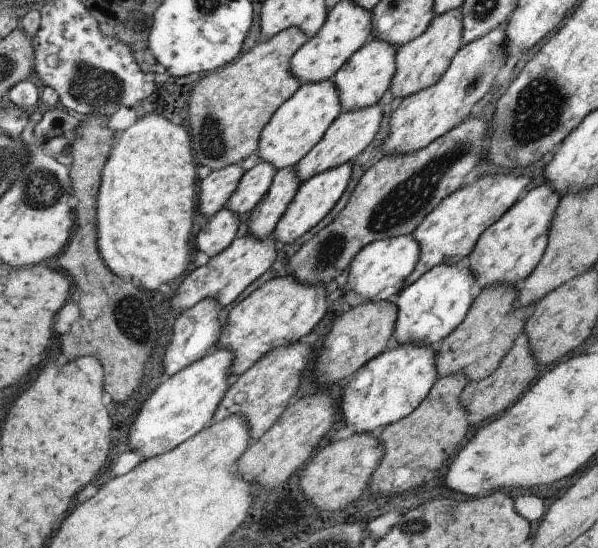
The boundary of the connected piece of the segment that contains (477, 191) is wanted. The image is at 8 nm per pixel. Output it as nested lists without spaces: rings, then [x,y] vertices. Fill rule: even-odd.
[[[499,173],[480,177],[463,189],[457,189],[441,202],[413,229],[412,237],[417,241],[419,256],[415,268],[406,276],[399,292],[437,265],[455,265],[464,262],[478,236],[524,195],[529,182],[526,176]]]

